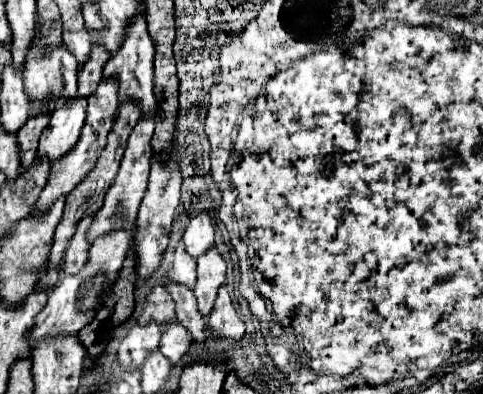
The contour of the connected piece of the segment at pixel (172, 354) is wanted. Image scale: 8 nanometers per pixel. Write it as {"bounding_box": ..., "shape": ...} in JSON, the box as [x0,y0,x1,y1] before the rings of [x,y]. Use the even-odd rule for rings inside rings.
{"bounding_box":[159,320,191,364],"shape":[[[171,320],[167,324],[161,324],[161,346],[159,350],[163,356],[171,360],[171,364],[177,364],[181,356],[189,350],[191,334],[183,328],[179,320]]]}

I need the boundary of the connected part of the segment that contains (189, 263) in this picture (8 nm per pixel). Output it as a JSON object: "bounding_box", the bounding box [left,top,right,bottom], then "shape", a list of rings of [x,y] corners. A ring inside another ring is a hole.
{"bounding_box":[169,242,197,288],"shape":[[[179,242],[177,250],[175,250],[175,260],[173,260],[173,268],[169,272],[169,278],[179,282],[179,284],[185,284],[187,288],[193,288],[195,286],[195,274],[197,274],[195,258],[191,258],[185,252],[183,242]]]}

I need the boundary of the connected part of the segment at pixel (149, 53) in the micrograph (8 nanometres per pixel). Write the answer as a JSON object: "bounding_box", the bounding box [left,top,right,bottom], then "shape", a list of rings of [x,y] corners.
{"bounding_box":[103,14,155,116],"shape":[[[135,14],[129,24],[125,26],[125,38],[119,46],[117,52],[111,54],[111,58],[105,64],[103,76],[117,76],[119,74],[119,102],[131,98],[141,104],[143,116],[147,112],[155,112],[155,96],[153,96],[153,54],[155,46],[153,40],[147,32],[147,22],[145,16]]]}

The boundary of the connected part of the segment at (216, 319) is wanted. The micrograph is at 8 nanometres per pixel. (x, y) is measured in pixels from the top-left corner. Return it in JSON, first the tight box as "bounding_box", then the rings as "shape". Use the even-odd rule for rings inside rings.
{"bounding_box":[209,286,245,340],"shape":[[[227,286],[219,288],[215,306],[209,314],[209,326],[217,332],[215,336],[229,336],[229,338],[239,340],[245,334],[245,322],[235,312]]]}

